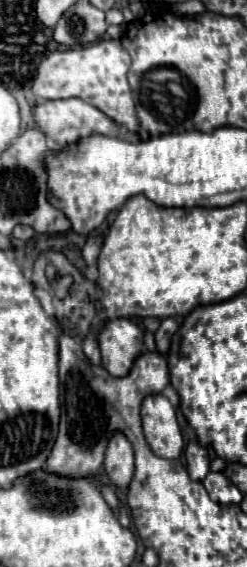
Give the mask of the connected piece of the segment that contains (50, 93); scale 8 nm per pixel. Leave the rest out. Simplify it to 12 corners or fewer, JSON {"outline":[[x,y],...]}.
{"outline":[[119,39],[55,51],[37,99],[79,97],[139,131]]}

